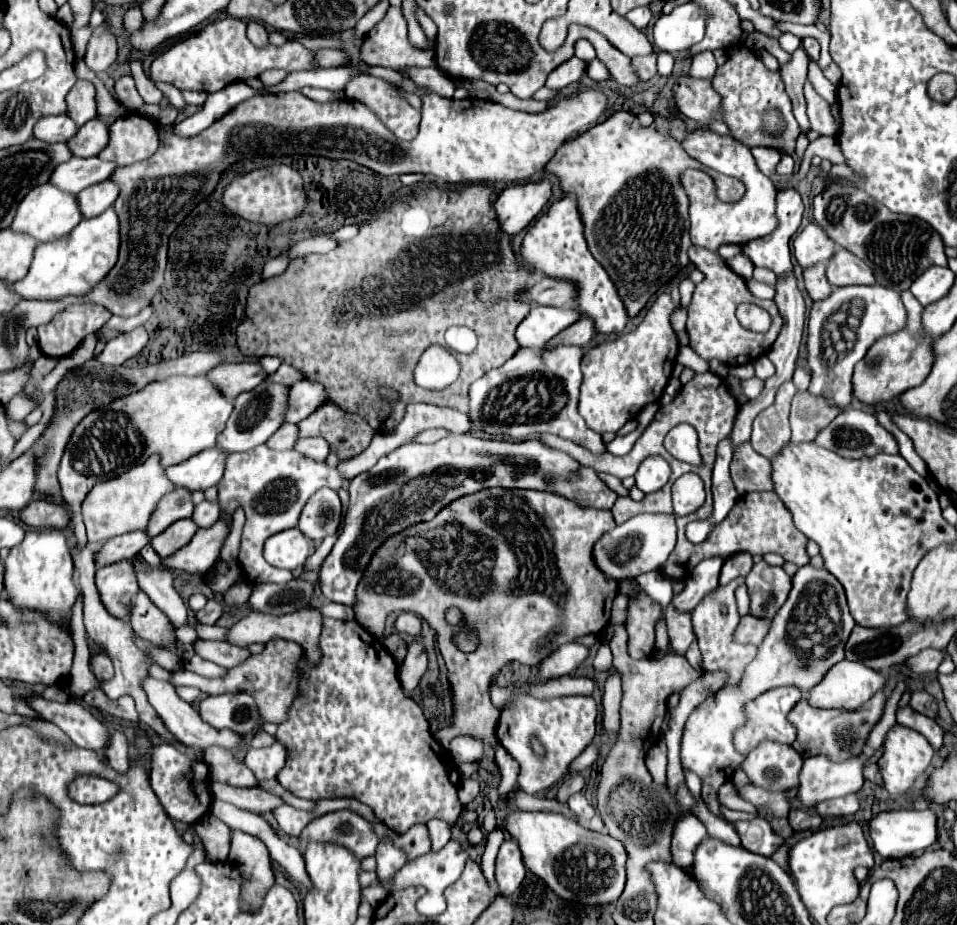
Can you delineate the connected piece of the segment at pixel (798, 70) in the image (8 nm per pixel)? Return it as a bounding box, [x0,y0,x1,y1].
[779,46,809,132]

